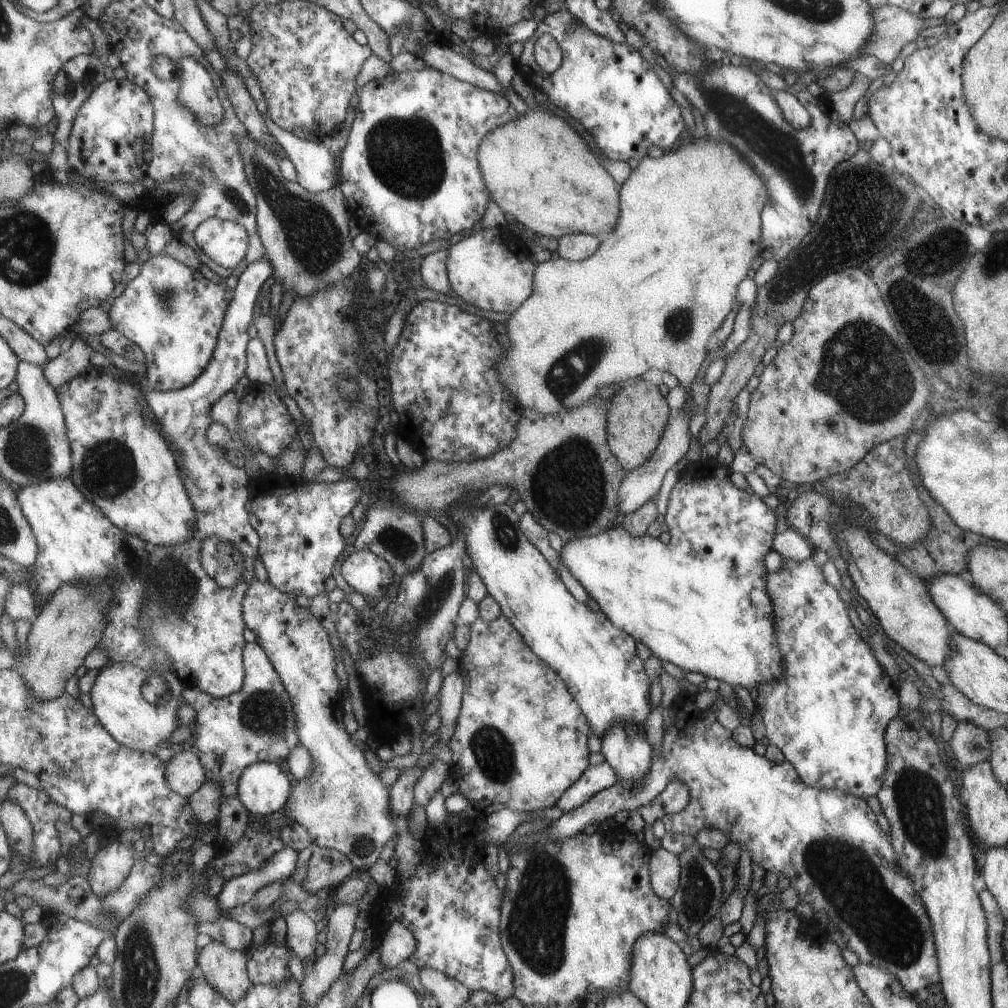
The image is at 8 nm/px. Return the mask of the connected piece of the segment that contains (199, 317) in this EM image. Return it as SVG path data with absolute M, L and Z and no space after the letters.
M164 251L150 257L141 266L139 274L127 282L125 290L116 296L109 310L113 329L122 332L146 352L146 374L139 380L147 391L176 391L188 387L199 378L213 358L228 308L236 292L224 282L217 284L207 280L199 270L185 266L183 262L168 256Z

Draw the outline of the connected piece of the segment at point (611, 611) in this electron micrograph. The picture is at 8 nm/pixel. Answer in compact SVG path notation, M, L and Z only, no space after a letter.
M707 459L689 462L678 472L677 480L668 495L666 512L661 518L670 534L667 544L650 537L647 533L640 537L633 537L620 524L588 538L568 540L563 543L557 554L571 576L585 588L588 596L595 600L600 611L604 612L618 629L632 636L634 641L647 645L650 654L655 658L671 662L685 673L696 672L705 678L715 678L719 682L726 682L732 688L740 686L753 693L757 687L771 683L784 675L783 666L781 666L783 653L780 652L779 645L776 643L772 602L766 588L767 571L763 568L764 556L770 550L771 541L775 534L776 516L774 509L770 509L759 498L759 495L756 493L747 494L745 490L735 488L729 481L729 474L731 474L729 468L719 465L715 460L709 461Z

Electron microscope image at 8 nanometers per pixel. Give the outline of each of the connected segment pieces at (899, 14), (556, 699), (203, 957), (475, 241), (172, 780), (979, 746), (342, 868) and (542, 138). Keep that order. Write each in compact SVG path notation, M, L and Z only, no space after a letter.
M895 5L873 9L875 27L872 38L860 50L859 56L875 56L888 67L904 44L913 42L925 27L923 19Z
M502 614L490 622L483 622L480 617L477 617L473 622L470 622L469 627L470 639L458 658L457 672L463 679L463 692L458 719L453 734L448 740L452 761L451 766L448 767L447 777L451 778L457 784L459 791L465 795L468 800L468 811L474 817L484 818L491 815L493 811L499 811L501 807L524 813L551 807L587 768L587 744L585 744L585 740L589 734L588 720L585 720L586 716L581 712L575 698L568 691L568 687L560 679L560 676L557 676L557 673L524 643L524 637L513 628L513 625Z
M212 940L199 955L199 972L233 1004L241 1000L253 985L248 973L250 959L245 953L230 950L225 944Z
M494 217L489 223L453 239L446 250L448 252L446 256L446 273L450 290L465 303L483 310L511 314L532 294L532 278L535 274L536 265L527 258L527 254L523 250L521 252L511 252L509 246L505 244L505 240L501 238L501 234L503 234L503 223Z
M176 748L167 764L168 785L185 798L194 795L208 782L204 764L197 753Z
M962 720L956 724L952 732L951 756L963 767L987 761L991 755L991 741L988 732L973 724Z
M313 844L309 846L311 851L310 858L307 861L305 867L305 874L300 883L301 888L306 893L318 894L319 890L327 891L329 888L337 886L342 880L345 880L353 866L351 861L343 856L338 850L335 849L326 849L323 847L318 847Z
M527 110L516 119L510 120L491 130L481 140L478 148L481 176L485 188L492 193L495 217L512 214L513 220L520 222L525 229L541 236L559 239L563 234L587 233L600 237L609 234L619 219L620 202L617 202L617 188L607 170L593 158L583 138L567 126L565 119L547 111Z

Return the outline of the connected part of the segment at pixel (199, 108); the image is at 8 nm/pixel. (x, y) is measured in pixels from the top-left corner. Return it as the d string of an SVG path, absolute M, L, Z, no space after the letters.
M184 56L176 62L177 70L189 70L189 78L183 84L193 84L193 88L180 90L178 98L182 105L188 106L204 125L219 124L224 117L225 107L217 96L213 78L201 61L194 56Z

